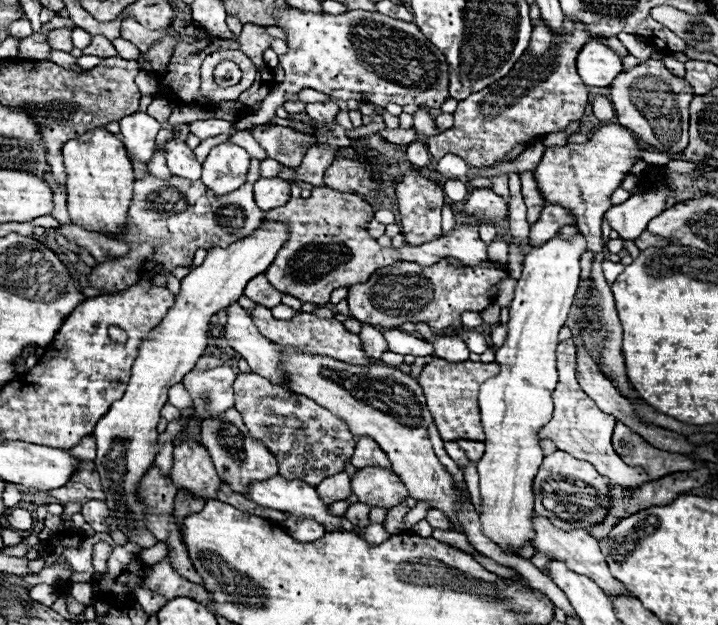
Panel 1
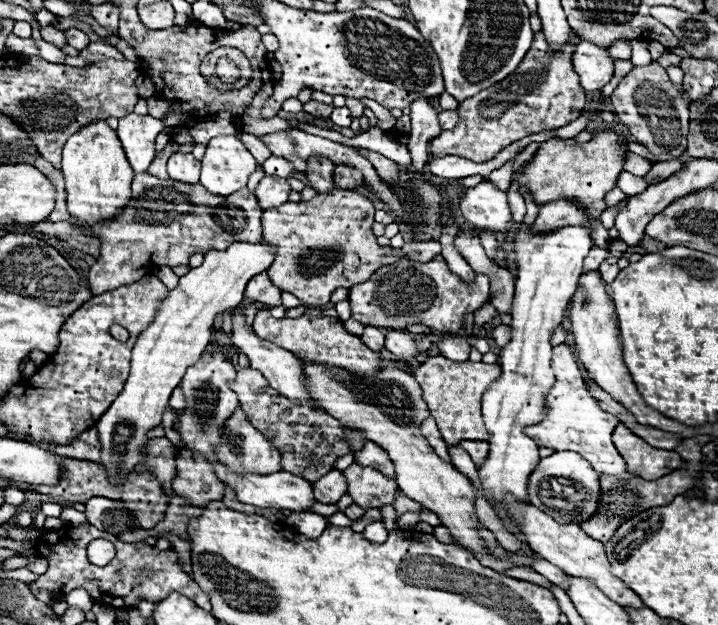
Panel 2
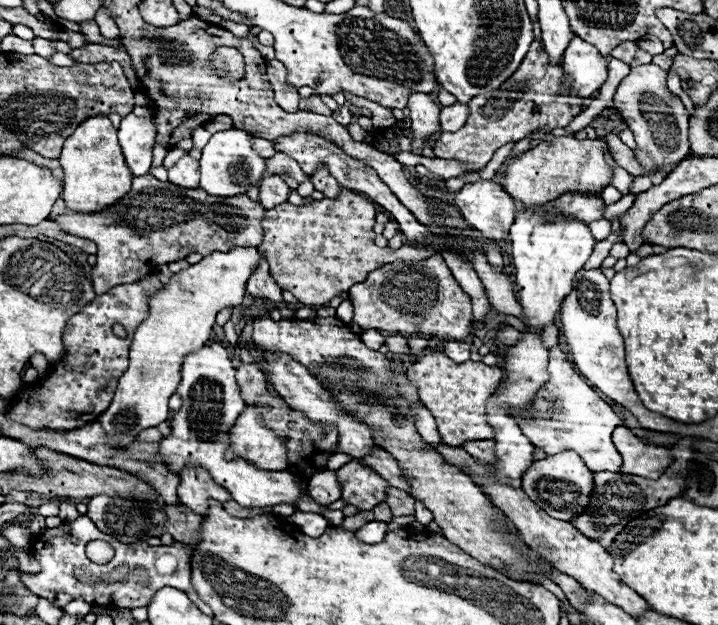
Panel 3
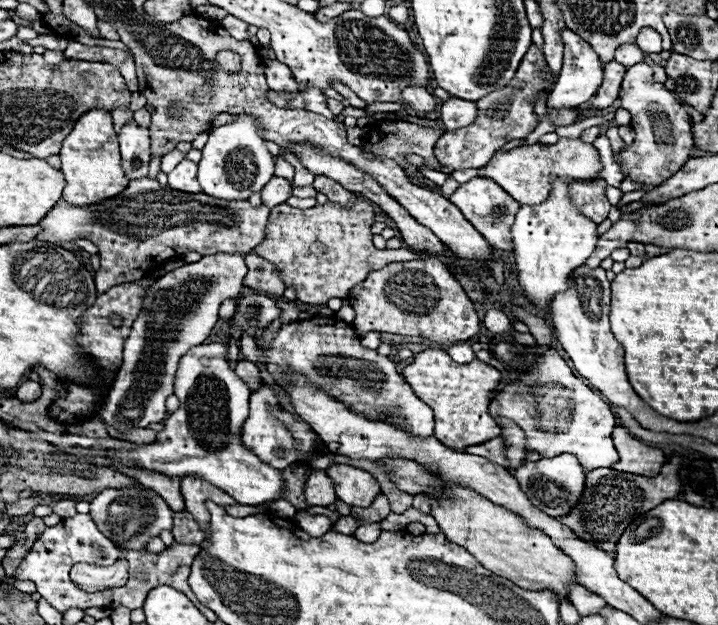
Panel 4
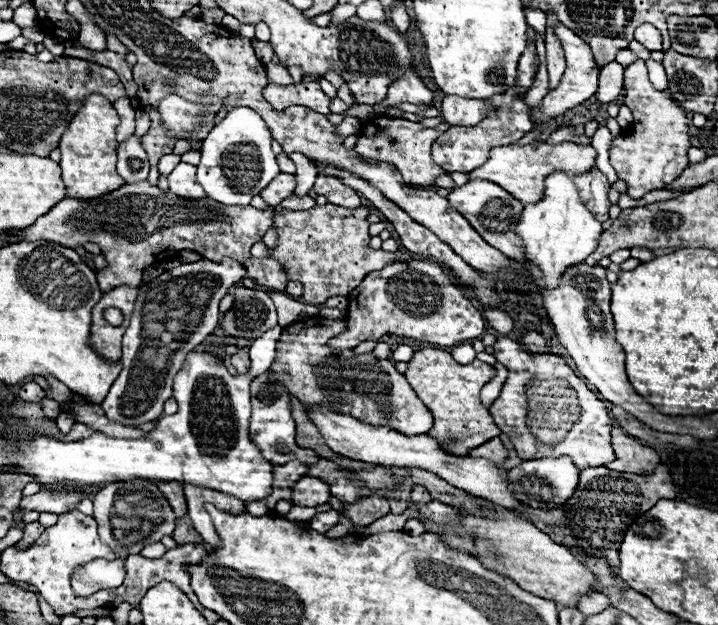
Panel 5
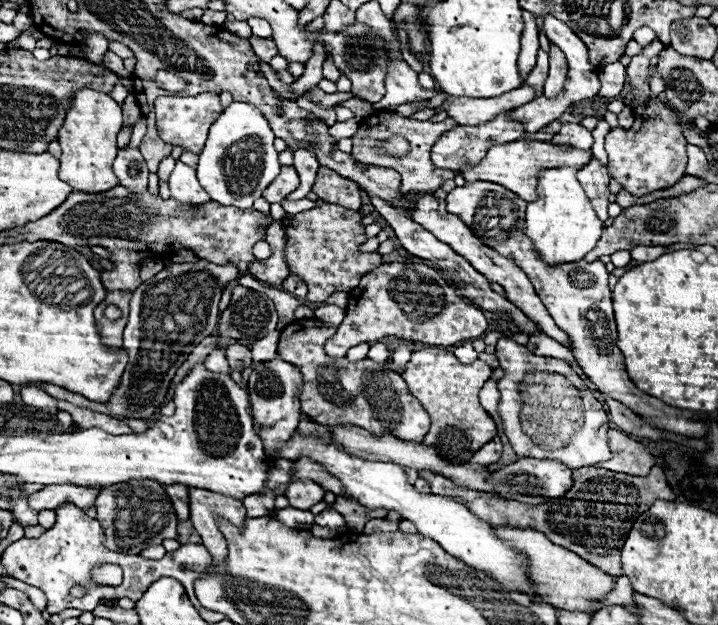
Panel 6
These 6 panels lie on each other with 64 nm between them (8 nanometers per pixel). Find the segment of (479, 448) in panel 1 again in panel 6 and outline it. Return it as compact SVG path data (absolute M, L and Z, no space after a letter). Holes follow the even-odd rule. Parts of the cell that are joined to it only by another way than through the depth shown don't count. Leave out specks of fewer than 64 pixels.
M496 436L494 440L490 440L490 444L482 446L474 456L472 456L472 464L482 464L482 466L490 466L490 464L496 464L500 460L500 454L502 454L502 444L500 444L500 438Z

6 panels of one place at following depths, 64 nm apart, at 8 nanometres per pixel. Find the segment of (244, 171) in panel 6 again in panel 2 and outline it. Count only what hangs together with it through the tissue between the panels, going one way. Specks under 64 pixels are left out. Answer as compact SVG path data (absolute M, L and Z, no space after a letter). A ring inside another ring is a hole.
M220 134L214 136L208 146L206 146L206 154L202 158L202 176L200 176L200 184L216 194L216 196L230 196L242 188L246 188L248 178L256 172L258 162L256 158L248 152L248 148L244 146L244 142L240 140L240 134Z

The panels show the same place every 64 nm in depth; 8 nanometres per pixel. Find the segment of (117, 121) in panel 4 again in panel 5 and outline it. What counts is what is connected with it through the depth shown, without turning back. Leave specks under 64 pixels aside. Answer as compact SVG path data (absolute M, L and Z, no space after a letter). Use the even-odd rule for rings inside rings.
M120 98L114 107L120 116L120 124L116 129L116 140L120 144L130 137L135 131L135 111L130 104L130 98Z

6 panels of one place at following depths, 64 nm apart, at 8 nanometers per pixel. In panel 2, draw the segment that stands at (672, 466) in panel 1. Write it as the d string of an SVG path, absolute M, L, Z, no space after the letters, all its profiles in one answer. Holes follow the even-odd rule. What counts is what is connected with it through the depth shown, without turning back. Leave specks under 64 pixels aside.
M618 426L612 434L614 446L626 460L628 472L636 472L644 480L658 480L670 470L682 468L684 462L672 450L660 450L646 444L642 438L632 434L626 426Z

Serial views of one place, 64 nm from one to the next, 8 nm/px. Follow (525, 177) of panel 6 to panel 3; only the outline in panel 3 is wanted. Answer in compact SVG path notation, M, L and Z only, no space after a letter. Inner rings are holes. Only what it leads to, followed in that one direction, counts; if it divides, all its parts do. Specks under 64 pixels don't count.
M570 136L554 138L552 142L542 142L518 156L504 160L502 174L494 176L494 182L502 184L512 198L520 200L526 206L542 206L550 200L562 196L562 192L580 190L580 192L602 192L610 182L612 170L604 160L604 140L576 140Z

